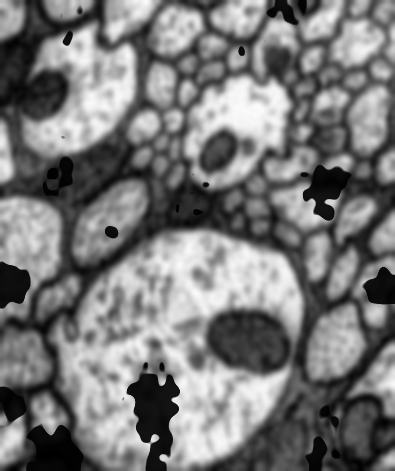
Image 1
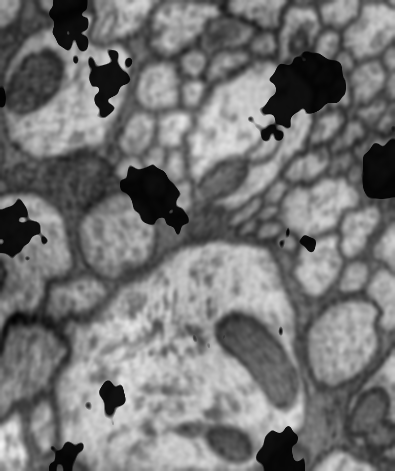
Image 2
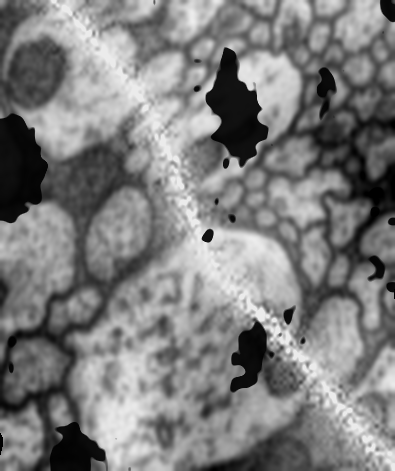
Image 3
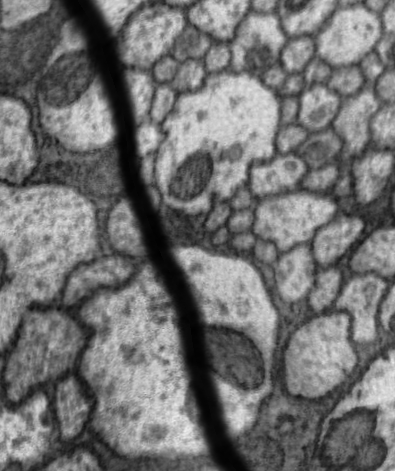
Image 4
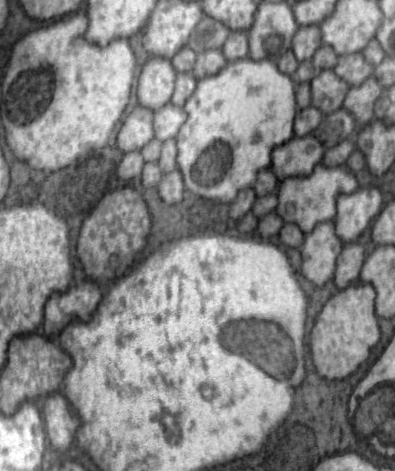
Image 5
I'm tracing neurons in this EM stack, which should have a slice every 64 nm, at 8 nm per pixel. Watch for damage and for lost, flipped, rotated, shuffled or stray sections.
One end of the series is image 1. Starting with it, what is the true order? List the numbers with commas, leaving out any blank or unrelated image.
1, 4, 5, 3, 2

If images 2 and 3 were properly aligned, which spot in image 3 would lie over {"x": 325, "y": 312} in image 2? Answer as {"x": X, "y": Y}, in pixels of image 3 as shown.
{"x": 321, "y": 306}

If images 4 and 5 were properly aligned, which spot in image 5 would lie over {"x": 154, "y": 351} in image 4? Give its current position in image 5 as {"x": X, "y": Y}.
{"x": 127, "y": 379}

